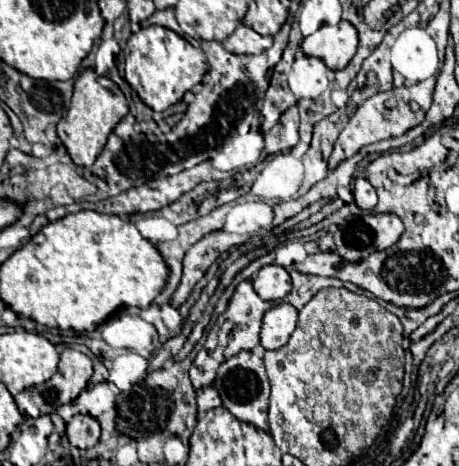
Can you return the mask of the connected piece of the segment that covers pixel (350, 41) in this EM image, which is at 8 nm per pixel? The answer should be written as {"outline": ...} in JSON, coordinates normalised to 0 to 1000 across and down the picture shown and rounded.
{"outline":[[[743,43],[734,56],[699,56],[656,90],[664,120],[686,120],[721,150],[747,150],[778,112],[778,64]]]}

